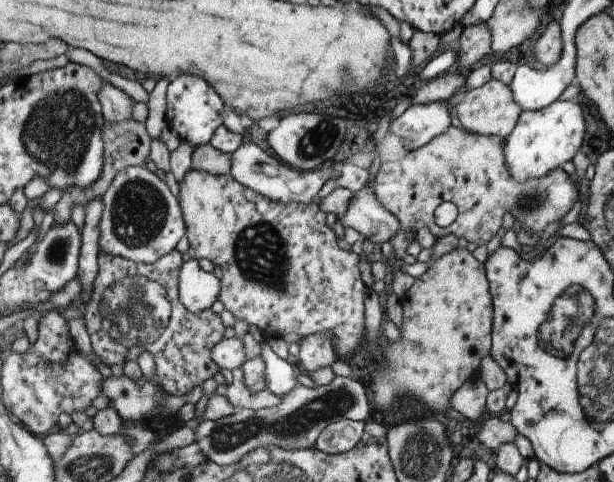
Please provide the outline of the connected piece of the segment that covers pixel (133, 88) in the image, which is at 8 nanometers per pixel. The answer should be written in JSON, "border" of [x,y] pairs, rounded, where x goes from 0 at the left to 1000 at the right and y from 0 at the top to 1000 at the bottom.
{"border":[[[114,98],[107,114],[111,114],[114,131],[127,131],[127,135],[147,139],[147,143],[156,147],[156,156],[163,156],[163,164],[166,164],[169,172],[182,172],[182,176],[189,176],[192,185],[205,189],[208,201],[215,201],[215,210],[221,210],[221,214],[238,214],[238,218],[244,214],[248,193],[241,193],[241,189],[231,185],[231,168],[225,172],[225,168],[202,164],[202,160],[195,160],[195,156],[176,151],[176,147],[169,143],[169,135],[166,135],[166,122],[156,118],[153,110],[147,110],[147,106],[140,106],[140,102],[130,102],[130,98]]]}

